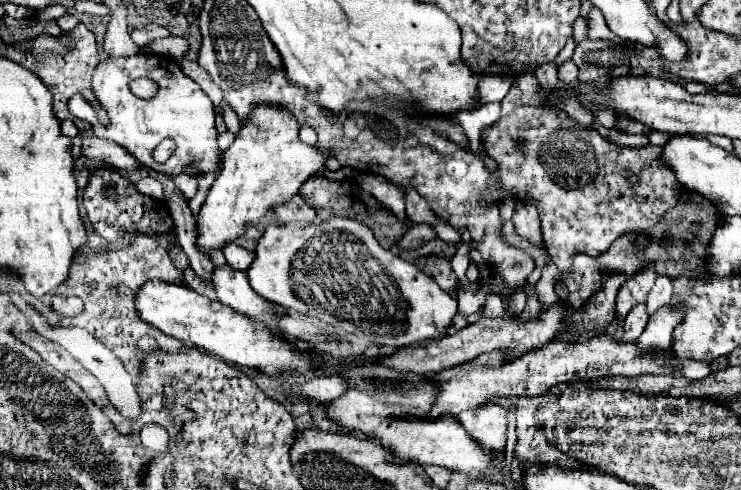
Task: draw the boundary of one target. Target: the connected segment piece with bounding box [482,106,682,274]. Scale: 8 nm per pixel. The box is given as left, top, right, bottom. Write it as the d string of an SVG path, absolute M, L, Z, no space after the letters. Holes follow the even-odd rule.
M520 106L508 116L500 118L500 134L498 122L482 132L484 146L488 154L498 162L500 182L502 186L520 202L534 204L540 212L544 244L548 248L550 258L560 268L560 272L568 272L572 258L576 254L600 256L604 254L614 240L618 240L628 230L650 230L658 222L662 222L664 214L676 206L680 200L682 186L678 184L674 172L662 164L660 146L646 146L640 150L634 148L618 148L614 142L602 138L596 130L580 126L576 120L568 118L556 110L544 110L538 106ZM516 138L526 140L526 150L516 150ZM626 172L636 172L642 176L640 184L634 188L626 180Z

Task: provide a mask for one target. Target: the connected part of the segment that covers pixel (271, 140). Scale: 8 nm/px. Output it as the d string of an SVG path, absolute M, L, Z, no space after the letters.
M258 106L252 110L240 134L224 152L218 178L198 214L196 240L200 252L210 254L212 250L222 250L226 244L236 242L252 222L262 220L272 206L294 198L300 186L324 168L328 154L304 144L298 138L298 130L300 126L294 116L282 108Z

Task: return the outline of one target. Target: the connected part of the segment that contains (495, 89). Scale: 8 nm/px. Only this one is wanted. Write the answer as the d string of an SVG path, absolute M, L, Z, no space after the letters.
M482 76L482 88L478 90L482 104L500 102L512 88L512 76Z

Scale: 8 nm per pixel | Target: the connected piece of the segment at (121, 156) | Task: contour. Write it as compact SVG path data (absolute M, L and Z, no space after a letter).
M90 132L80 134L82 136L82 156L86 158L94 158L100 160L106 166L118 168L118 170L136 170L140 168L140 164L136 162L134 156L130 156L124 148L118 148L118 144L104 140L104 138L96 138Z

